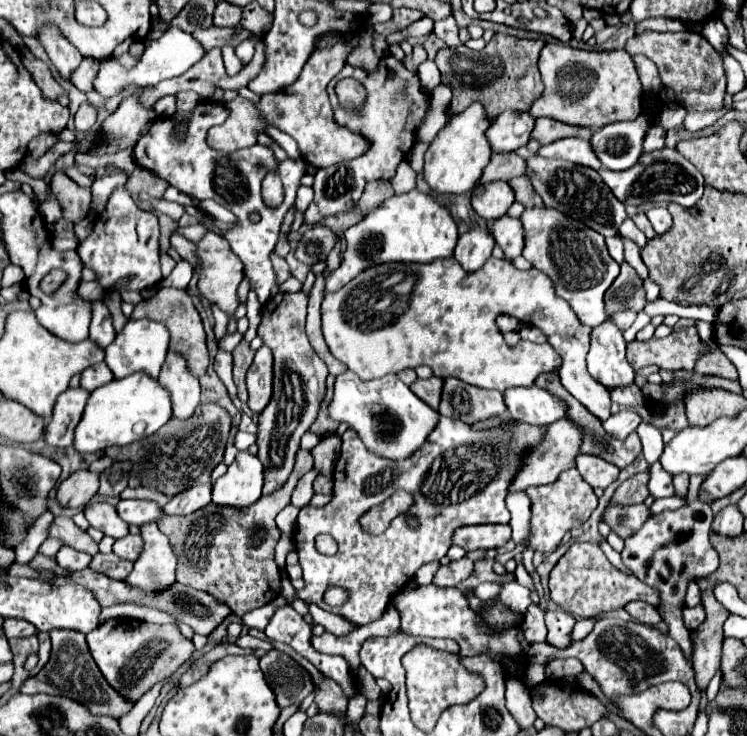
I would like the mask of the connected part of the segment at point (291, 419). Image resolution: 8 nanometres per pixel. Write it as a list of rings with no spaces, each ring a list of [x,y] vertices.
[[[278,293],[272,303],[264,303],[258,335],[274,355],[274,395],[258,419],[258,459],[264,463],[264,495],[278,491],[294,465],[294,455],[300,437],[312,427],[318,415],[318,405],[326,393],[328,369],[310,347],[306,337],[306,295]]]

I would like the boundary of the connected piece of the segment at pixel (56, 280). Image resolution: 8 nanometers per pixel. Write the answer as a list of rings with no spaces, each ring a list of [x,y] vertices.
[[[60,269],[52,270],[40,283],[40,287],[44,293],[52,294],[66,280],[66,273]]]

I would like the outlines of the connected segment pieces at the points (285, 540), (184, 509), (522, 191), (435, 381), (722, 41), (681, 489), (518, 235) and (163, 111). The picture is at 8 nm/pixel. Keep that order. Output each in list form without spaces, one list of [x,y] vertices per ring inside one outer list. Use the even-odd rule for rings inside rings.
[[[282,535],[278,545],[276,545],[276,563],[278,563],[278,569],[284,571],[284,565],[286,565],[286,553],[292,551],[292,539],[288,535]]]
[[[196,485],[190,487],[188,491],[172,497],[166,507],[164,513],[166,515],[190,515],[202,507],[206,507],[210,503],[210,485]]]
[[[526,175],[512,179],[512,181],[510,181],[510,187],[512,187],[514,195],[516,195],[516,201],[522,203],[524,207],[542,207],[542,205],[544,205],[542,199],[540,199],[540,197],[536,195],[536,191],[532,189],[532,185],[530,185],[530,181],[528,181]]]
[[[430,377],[426,381],[418,379],[410,387],[420,399],[424,399],[424,403],[428,403],[432,409],[438,409],[438,405],[440,405],[440,391],[444,387],[444,379],[440,379],[440,377]]]
[[[710,19],[708,23],[704,23],[700,35],[704,35],[704,39],[708,39],[708,43],[716,47],[716,51],[724,51],[724,45],[728,45],[728,31],[720,19]]]
[[[682,473],[674,477],[674,491],[676,491],[676,497],[684,499],[686,491],[688,491],[689,477],[690,476],[686,473]]]
[[[500,217],[492,225],[492,235],[496,245],[502,247],[504,259],[512,261],[522,253],[524,247],[524,237],[522,237],[522,223],[520,219],[510,219],[510,217]]]
[[[166,95],[166,97],[158,99],[156,105],[154,105],[156,113],[158,113],[160,117],[170,117],[170,115],[174,115],[174,111],[176,111],[176,101],[174,101],[174,99],[176,99],[174,95]]]

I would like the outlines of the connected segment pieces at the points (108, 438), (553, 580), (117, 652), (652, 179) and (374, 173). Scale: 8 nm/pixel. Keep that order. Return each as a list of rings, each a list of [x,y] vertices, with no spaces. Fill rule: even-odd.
[[[134,373],[124,379],[114,379],[90,393],[84,415],[74,431],[72,447],[78,453],[96,453],[108,447],[124,447],[156,433],[170,417],[170,395],[162,385],[146,373]]]
[[[574,543],[560,557],[560,561],[550,573],[550,599],[558,607],[580,619],[598,619],[610,611],[624,607],[634,599],[642,599],[654,607],[658,607],[660,603],[658,593],[652,587],[648,587],[634,575],[626,575],[620,569],[616,569],[606,559],[602,549],[594,543]]]
[[[130,617],[106,621],[86,635],[86,643],[108,683],[132,701],[138,701],[154,683],[172,675],[196,651],[194,643],[176,625],[154,625]]]
[[[666,147],[656,153],[644,153],[640,157],[640,163],[636,163],[636,167],[630,167],[626,171],[608,171],[602,167],[598,169],[598,175],[616,195],[616,199],[620,199],[624,205],[650,203],[654,195],[654,203],[668,201],[668,203],[678,203],[682,207],[692,207],[704,195],[704,183],[700,171],[688,159],[684,159],[676,149],[666,149]]]
[[[392,55],[382,57],[378,71],[366,73],[362,69],[356,69],[349,64],[344,66],[341,74],[338,74],[327,86],[330,105],[334,111],[334,121],[338,121],[340,127],[348,127],[352,133],[364,135],[370,143],[366,155],[360,155],[352,161],[344,161],[340,167],[344,171],[322,171],[318,169],[314,175],[314,201],[304,213],[304,225],[314,225],[322,221],[328,215],[340,213],[340,211],[352,211],[364,191],[364,185],[372,179],[392,179],[396,173],[396,165],[406,157],[406,153],[414,145],[414,131],[418,129],[422,117],[426,115],[426,109],[429,108],[431,95],[420,91],[418,75],[408,71],[402,61],[394,59]],[[354,77],[358,79],[366,91],[368,91],[368,101],[364,107],[364,115],[352,115],[340,109],[336,98],[336,83],[343,78]]]

